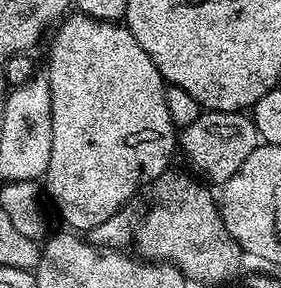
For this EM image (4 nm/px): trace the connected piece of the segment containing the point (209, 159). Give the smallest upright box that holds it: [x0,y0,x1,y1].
[180,111,259,186]

